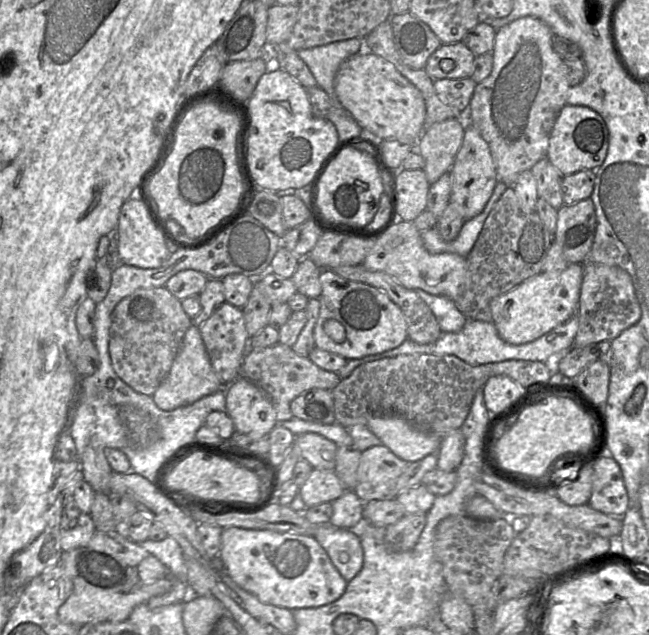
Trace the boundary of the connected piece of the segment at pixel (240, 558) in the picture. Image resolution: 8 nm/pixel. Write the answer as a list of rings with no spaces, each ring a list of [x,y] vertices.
[[[225,528],[218,559],[222,560],[225,572],[241,588],[265,604],[289,610],[330,604],[344,594],[348,584],[314,536]]]

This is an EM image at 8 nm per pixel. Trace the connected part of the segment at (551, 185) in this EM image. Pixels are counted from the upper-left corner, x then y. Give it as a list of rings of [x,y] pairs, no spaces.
[[[547,157],[539,160],[531,172],[536,179],[538,197],[546,200],[552,207],[559,209],[564,205],[561,180],[564,177],[548,160]]]

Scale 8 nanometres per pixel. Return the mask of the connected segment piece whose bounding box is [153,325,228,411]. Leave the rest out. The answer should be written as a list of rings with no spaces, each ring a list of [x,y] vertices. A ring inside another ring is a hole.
[[[192,325],[184,336],[171,370],[154,393],[153,399],[160,409],[170,411],[190,405],[204,396],[227,387],[223,386],[212,367],[199,327]]]

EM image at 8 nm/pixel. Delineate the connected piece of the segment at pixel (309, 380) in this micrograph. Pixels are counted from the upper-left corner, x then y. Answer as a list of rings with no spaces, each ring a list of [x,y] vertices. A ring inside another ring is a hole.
[[[280,342],[270,347],[248,350],[240,369],[240,377],[256,384],[268,396],[276,411],[277,424],[294,417],[290,409],[294,398],[314,388],[332,390],[341,381],[336,372],[318,367],[308,357],[298,355],[291,347]]]

